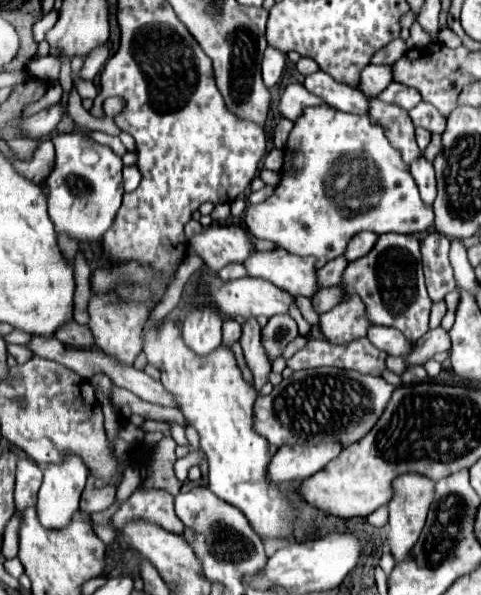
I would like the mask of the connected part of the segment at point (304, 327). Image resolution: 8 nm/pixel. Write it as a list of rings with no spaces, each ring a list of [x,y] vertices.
[[[291,305],[290,308],[292,308],[290,309],[290,315],[294,317],[294,320],[298,325],[299,334],[301,336],[309,335],[311,331],[311,325],[303,318],[301,312],[295,305]]]

